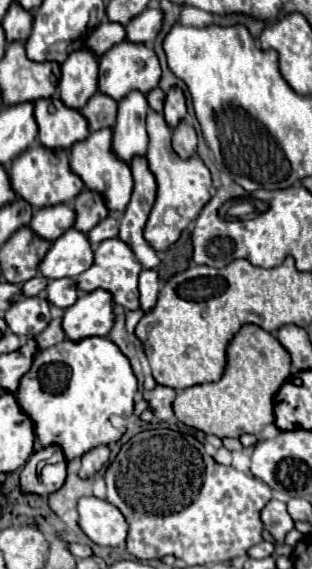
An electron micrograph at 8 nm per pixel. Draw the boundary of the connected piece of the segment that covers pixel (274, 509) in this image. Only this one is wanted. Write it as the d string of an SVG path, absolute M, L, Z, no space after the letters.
M270 500L266 504L266 508L262 510L262 522L264 522L264 528L278 542L284 542L284 536L294 528L294 520L286 510L286 502L280 502L280 500Z

